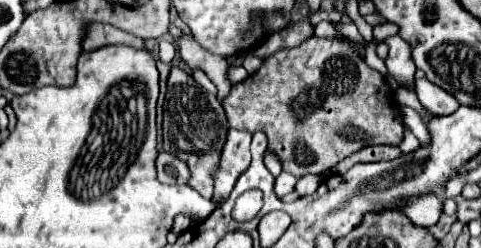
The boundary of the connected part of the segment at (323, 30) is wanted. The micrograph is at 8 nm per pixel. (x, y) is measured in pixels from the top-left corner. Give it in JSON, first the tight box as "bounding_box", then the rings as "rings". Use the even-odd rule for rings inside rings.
{"bounding_box":[314,21,344,39],"rings":[[[320,21],[320,23],[314,27],[314,35],[318,35],[318,37],[342,37],[342,39],[344,39],[344,35],[340,35],[330,21]]]}

